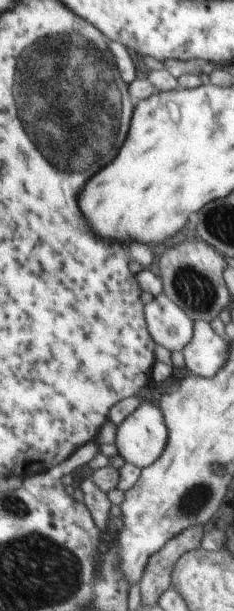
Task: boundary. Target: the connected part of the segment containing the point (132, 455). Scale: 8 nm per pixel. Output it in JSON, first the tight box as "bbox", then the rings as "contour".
{"bbox":[115,401,168,469],"contour":[[[143,401],[116,428],[115,446],[127,463],[140,469],[153,464],[165,450],[168,428],[159,406]]]}

